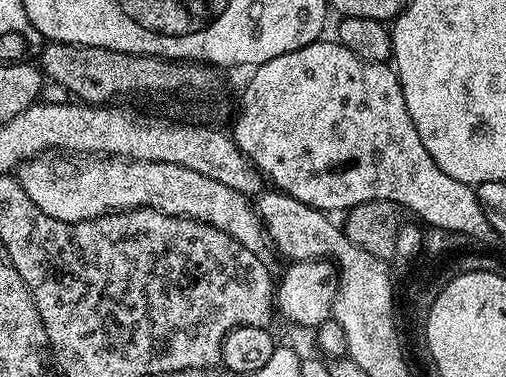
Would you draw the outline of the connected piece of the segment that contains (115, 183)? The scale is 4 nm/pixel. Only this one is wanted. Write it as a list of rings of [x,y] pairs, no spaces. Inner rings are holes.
[[[42,154],[21,165],[19,179],[27,198],[31,198],[31,202],[35,202],[35,206],[39,206],[43,214],[59,222],[74,224],[93,220],[96,216],[106,216],[109,212],[126,212],[128,208],[154,208],[163,214],[186,216],[188,220],[210,224],[215,226],[215,230],[223,230],[231,238],[247,246],[247,250],[255,253],[262,251],[263,225],[250,197],[223,186],[223,182],[215,182],[215,178],[199,174],[199,170],[189,170],[187,166],[175,166],[171,162],[127,160],[124,156],[77,154],[70,158],[65,154]]]

